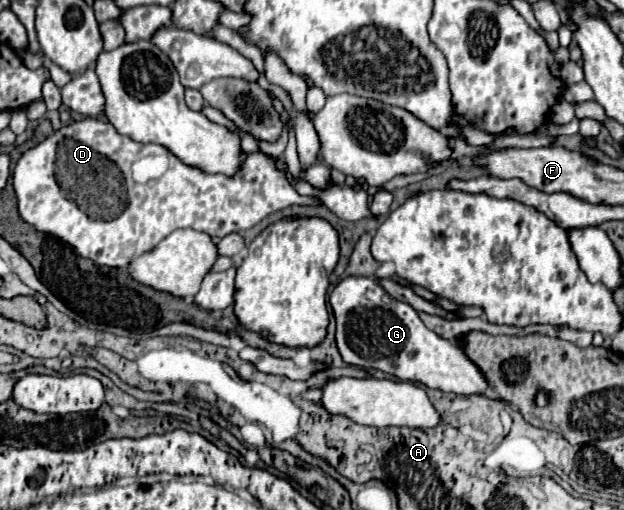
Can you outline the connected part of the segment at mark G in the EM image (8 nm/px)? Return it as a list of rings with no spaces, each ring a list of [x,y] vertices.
[[[346,277],[330,293],[336,317],[336,343],[346,363],[362,369],[378,369],[402,381],[420,381],[426,387],[456,395],[486,395],[490,385],[480,369],[460,347],[438,337],[402,301],[394,301],[370,277]]]

